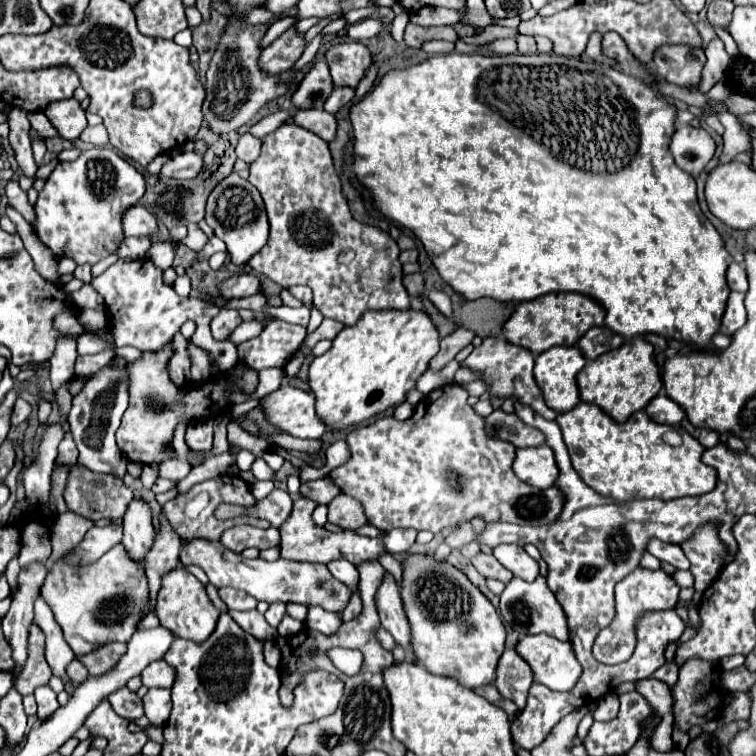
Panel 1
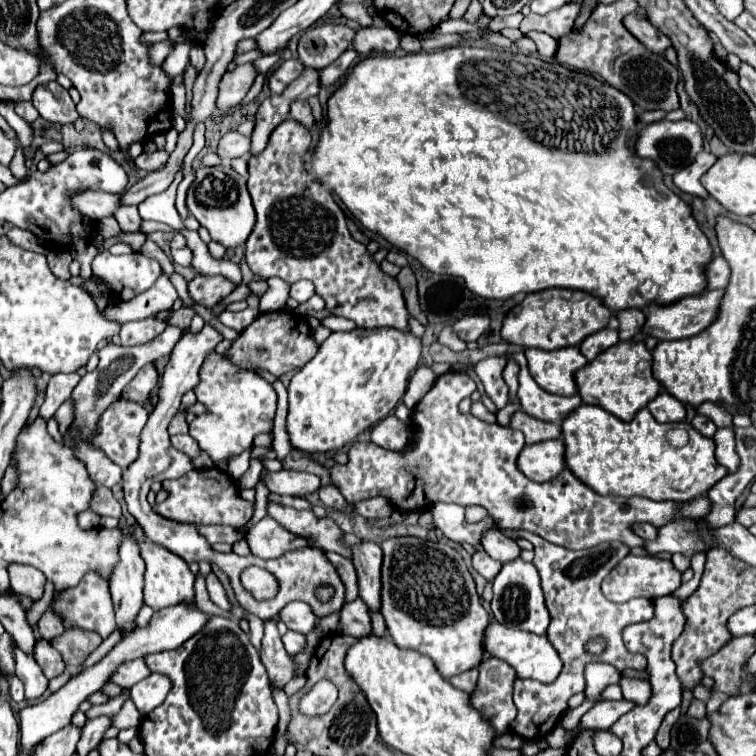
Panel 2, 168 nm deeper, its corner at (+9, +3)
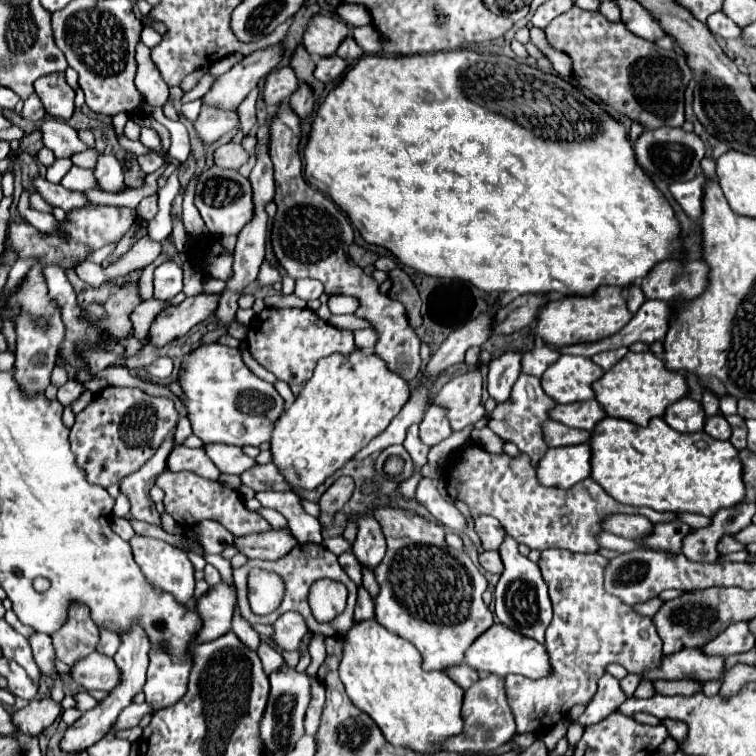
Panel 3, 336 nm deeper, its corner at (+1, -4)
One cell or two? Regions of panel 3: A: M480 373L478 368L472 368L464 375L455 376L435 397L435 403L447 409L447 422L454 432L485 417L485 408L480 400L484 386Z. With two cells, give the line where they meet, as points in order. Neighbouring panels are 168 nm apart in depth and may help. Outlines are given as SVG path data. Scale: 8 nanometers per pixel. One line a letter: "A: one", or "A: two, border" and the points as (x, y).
A: one

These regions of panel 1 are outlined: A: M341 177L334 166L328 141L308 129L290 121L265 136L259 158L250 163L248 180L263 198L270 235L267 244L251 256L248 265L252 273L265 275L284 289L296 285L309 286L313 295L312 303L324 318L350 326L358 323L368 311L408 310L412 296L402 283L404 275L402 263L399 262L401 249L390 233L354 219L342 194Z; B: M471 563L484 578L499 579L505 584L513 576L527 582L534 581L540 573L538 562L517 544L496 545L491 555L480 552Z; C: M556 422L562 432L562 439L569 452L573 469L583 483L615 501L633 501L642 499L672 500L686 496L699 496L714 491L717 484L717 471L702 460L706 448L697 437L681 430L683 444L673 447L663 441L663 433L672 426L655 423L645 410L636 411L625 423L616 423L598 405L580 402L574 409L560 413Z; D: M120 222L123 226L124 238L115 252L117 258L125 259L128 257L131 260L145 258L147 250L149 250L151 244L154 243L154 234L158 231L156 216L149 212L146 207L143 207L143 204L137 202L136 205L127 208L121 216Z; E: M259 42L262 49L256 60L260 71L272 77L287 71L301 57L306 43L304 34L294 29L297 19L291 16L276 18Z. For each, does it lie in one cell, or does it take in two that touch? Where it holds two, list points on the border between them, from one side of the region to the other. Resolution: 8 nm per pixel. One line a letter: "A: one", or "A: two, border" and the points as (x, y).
A: one
B: two, border (492, 553), (502, 564), (513, 575)
C: one
D: two, border (124, 237), (145, 235), (152, 239)
E: two, border (293, 26), (287, 28), (262, 50)

